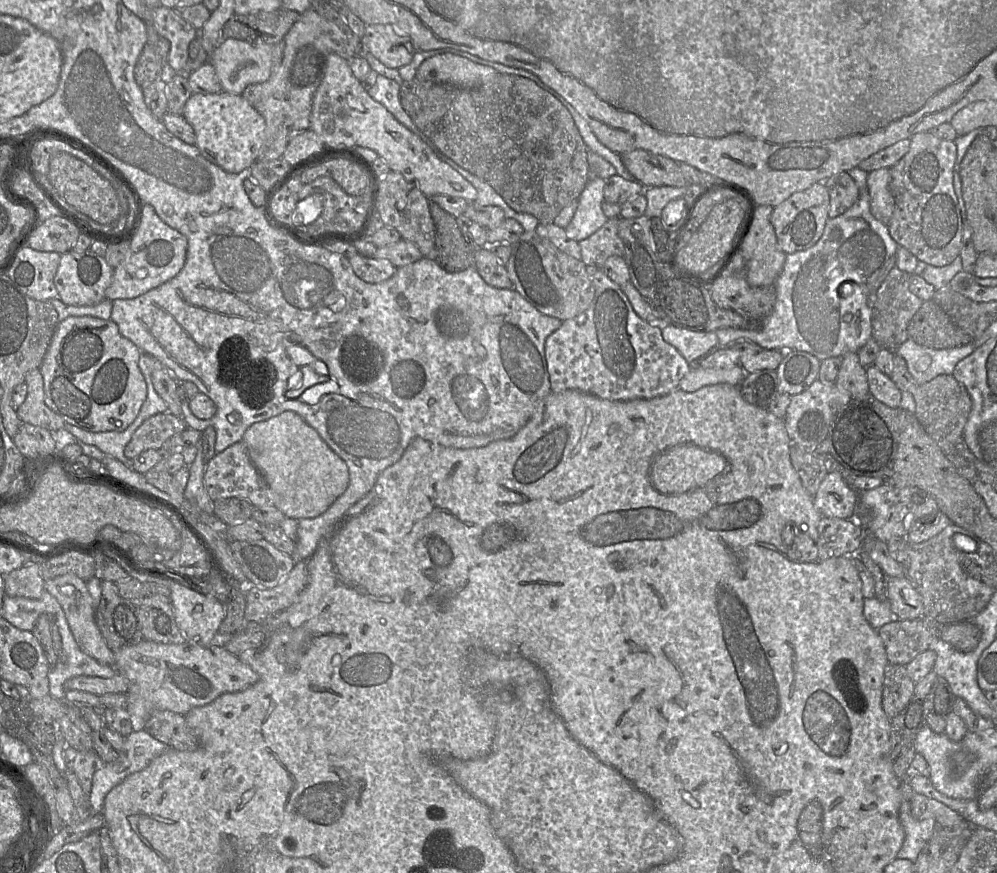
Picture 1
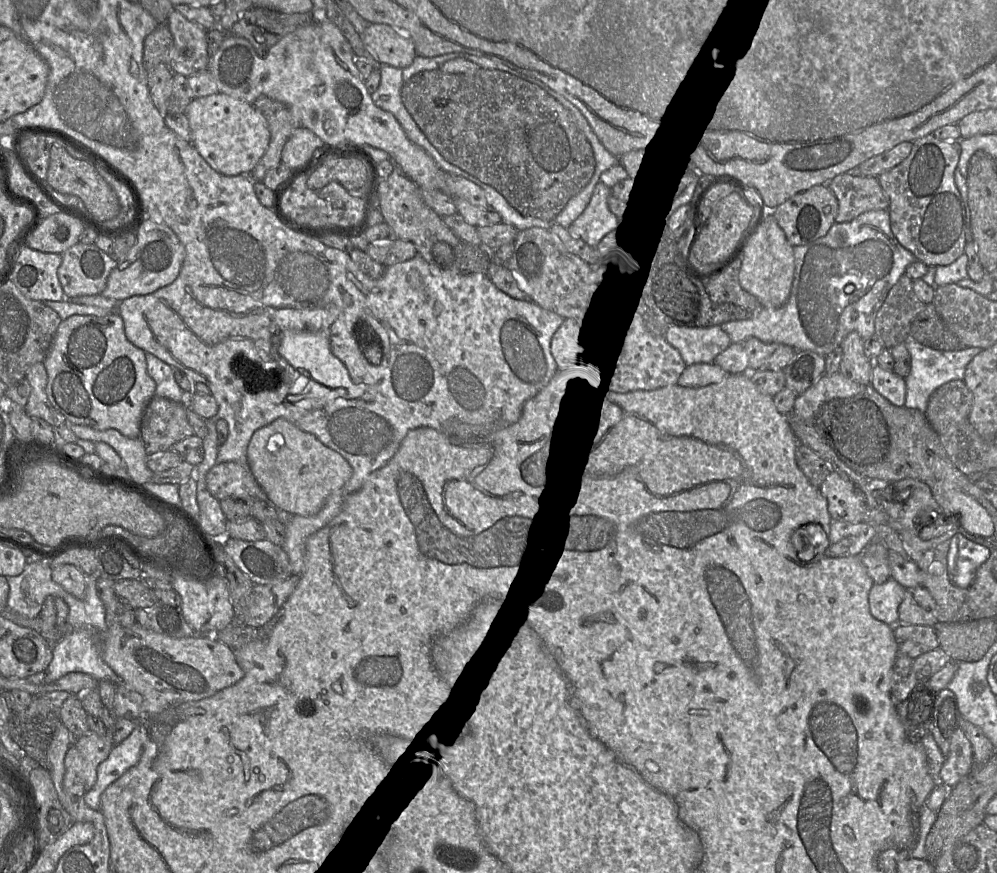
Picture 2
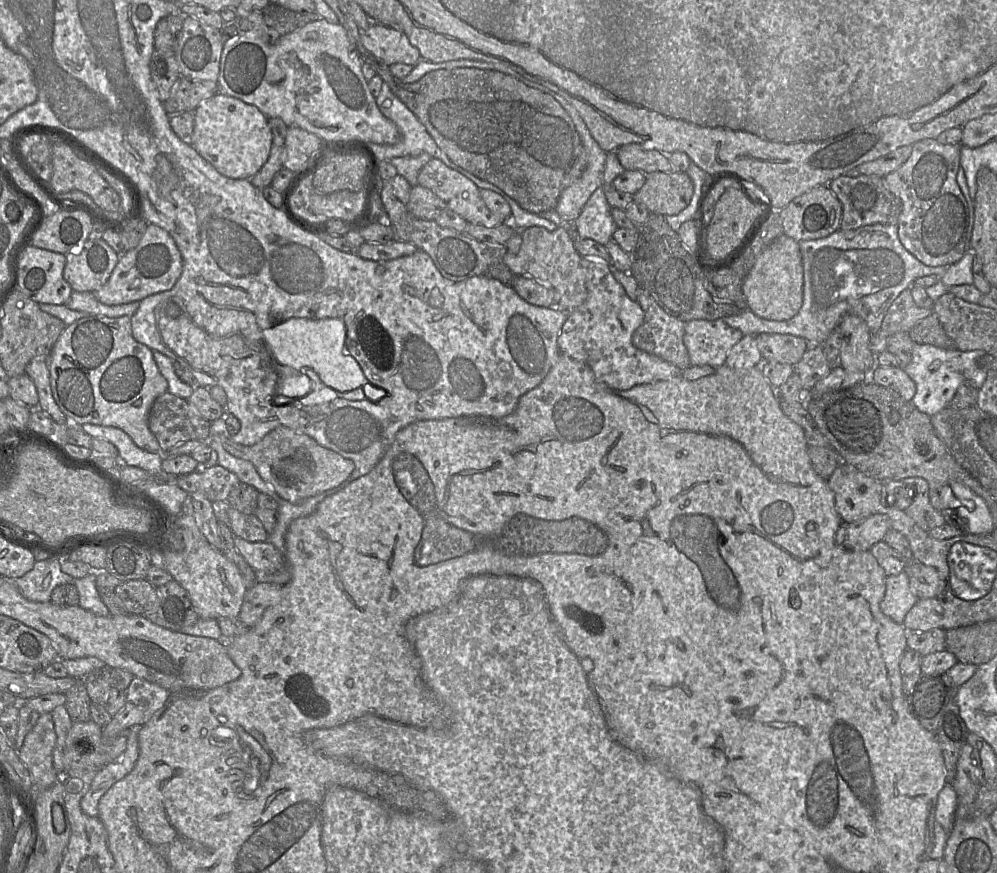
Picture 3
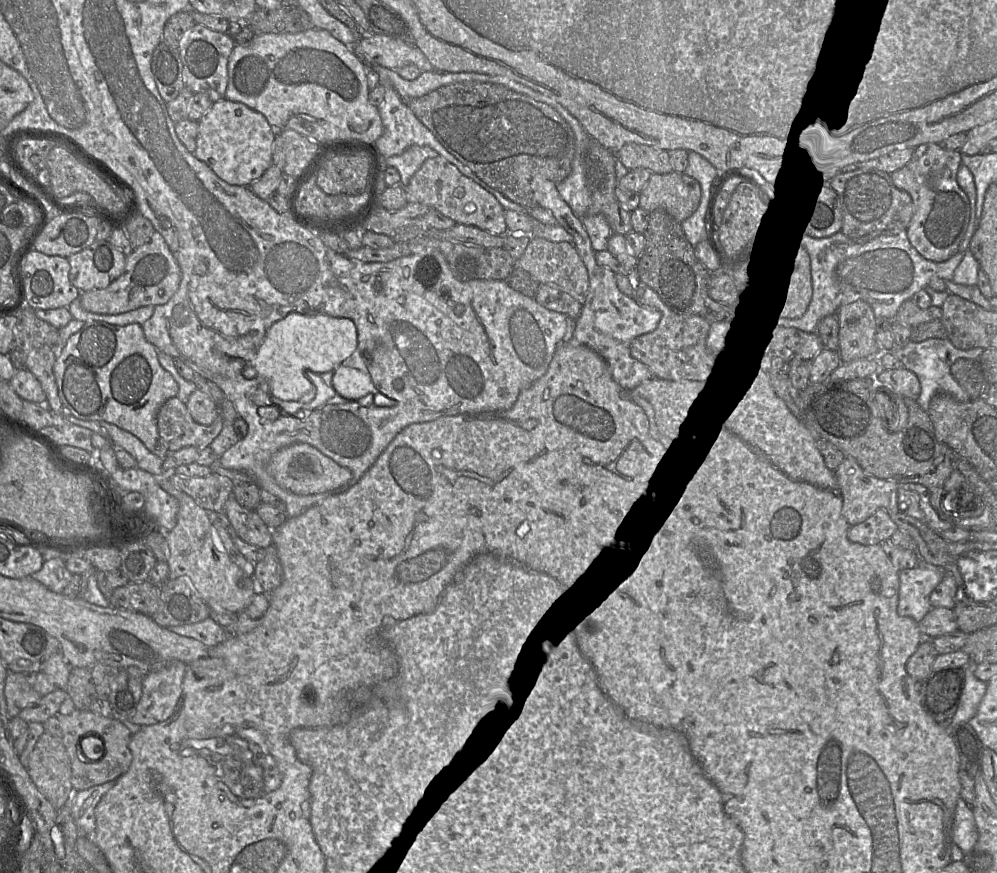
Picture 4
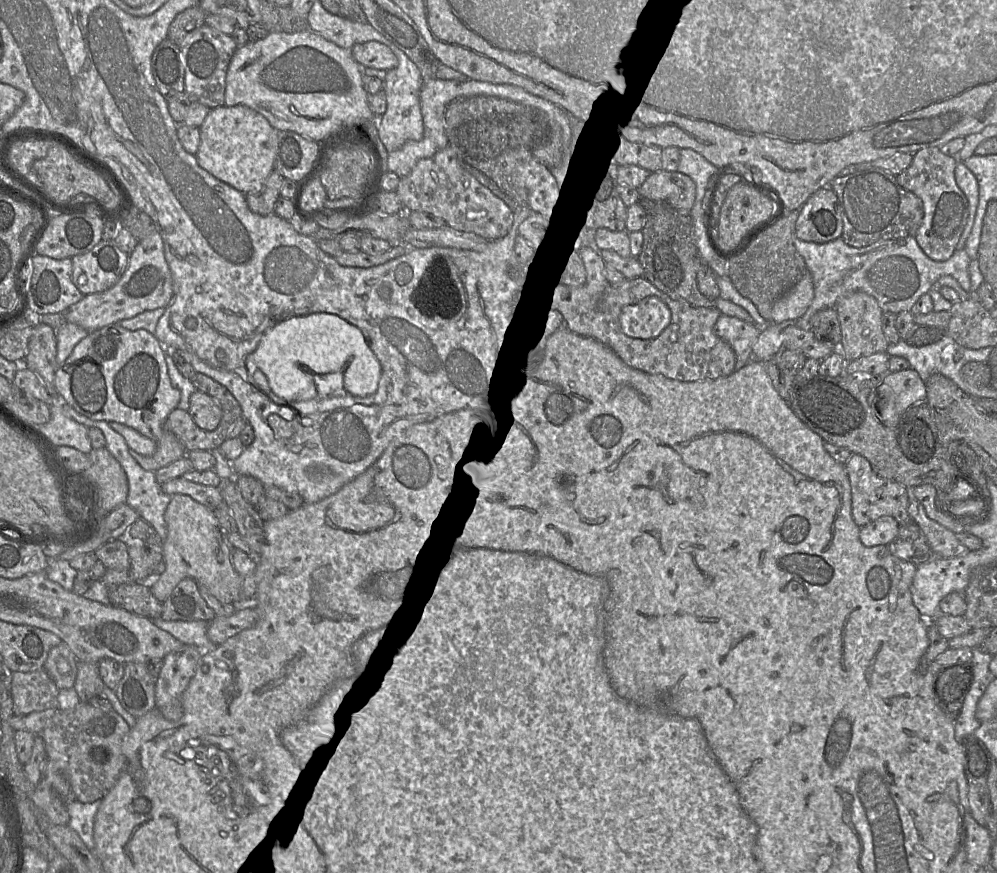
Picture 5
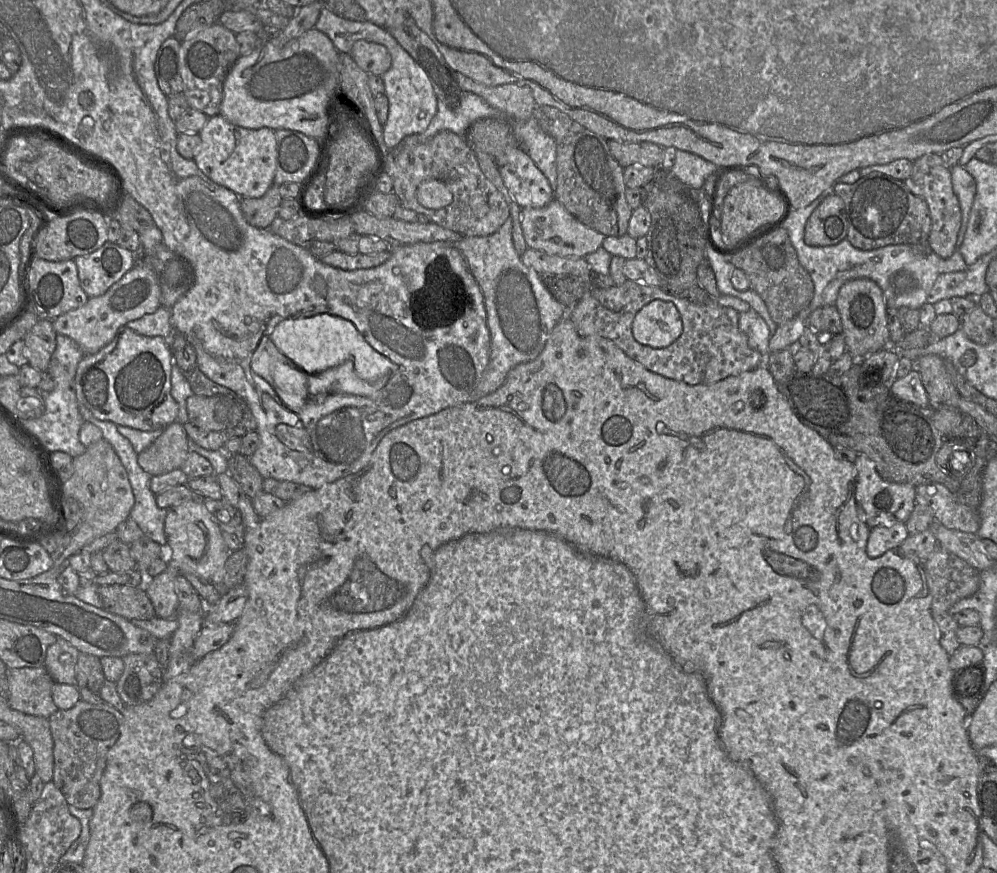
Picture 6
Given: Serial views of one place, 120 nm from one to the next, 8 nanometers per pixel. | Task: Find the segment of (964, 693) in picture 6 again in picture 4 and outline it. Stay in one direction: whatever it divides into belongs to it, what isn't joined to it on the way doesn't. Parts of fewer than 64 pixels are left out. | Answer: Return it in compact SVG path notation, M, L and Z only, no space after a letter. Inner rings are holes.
M963 668L931 671L920 682L923 708L943 729L950 728L964 683Z

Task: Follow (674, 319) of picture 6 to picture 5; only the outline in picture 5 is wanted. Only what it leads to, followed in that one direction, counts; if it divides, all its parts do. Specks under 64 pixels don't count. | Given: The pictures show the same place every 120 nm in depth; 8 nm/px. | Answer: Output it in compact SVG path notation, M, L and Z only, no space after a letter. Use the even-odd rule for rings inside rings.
M652 296L638 304L623 307L619 321L625 335L631 338L653 339L671 323L671 311L663 301Z

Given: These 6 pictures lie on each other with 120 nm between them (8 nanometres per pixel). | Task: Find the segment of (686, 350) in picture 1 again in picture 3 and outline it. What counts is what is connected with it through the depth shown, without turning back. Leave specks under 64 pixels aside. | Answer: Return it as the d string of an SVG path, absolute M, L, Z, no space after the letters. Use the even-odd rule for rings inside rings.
M697 319L685 322L683 342L692 365L710 365L719 368L725 365L729 350L744 337L744 334L727 325L723 319Z

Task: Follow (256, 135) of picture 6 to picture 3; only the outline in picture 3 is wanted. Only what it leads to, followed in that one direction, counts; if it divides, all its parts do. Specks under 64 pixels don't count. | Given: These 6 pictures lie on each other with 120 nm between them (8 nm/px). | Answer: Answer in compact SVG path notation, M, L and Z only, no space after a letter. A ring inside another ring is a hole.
M217 92L193 111L192 147L221 175L250 180L268 160L272 131L268 118L255 106Z

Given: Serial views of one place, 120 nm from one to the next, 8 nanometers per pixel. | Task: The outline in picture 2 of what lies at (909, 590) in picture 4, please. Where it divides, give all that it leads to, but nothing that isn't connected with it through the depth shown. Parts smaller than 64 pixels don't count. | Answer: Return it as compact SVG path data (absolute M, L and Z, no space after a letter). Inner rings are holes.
M893 578L882 584L875 584L869 592L871 615L890 626L899 623L898 608L904 598L905 588Z

